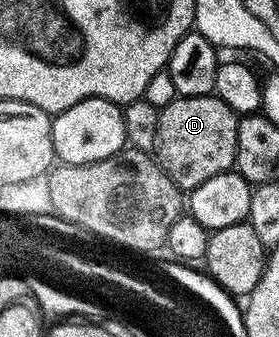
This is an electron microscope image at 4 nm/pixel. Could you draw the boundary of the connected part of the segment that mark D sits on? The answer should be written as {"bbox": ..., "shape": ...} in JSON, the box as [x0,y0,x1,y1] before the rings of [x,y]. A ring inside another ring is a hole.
{"bbox":[154,95,239,194],"shape":[[[217,95],[179,96],[159,109],[154,157],[165,174],[184,193],[190,194],[201,182],[235,166],[239,116]]]}

